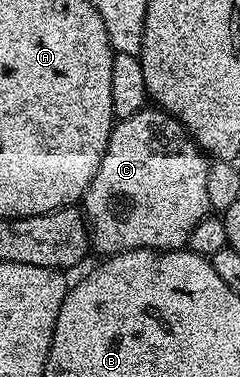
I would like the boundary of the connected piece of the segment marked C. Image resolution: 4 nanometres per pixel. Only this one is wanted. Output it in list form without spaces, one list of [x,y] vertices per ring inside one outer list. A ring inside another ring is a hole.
[[[146,108],[114,125],[103,152],[99,172],[91,180],[83,199],[83,213],[91,235],[91,246],[101,256],[124,250],[179,250],[188,243],[199,220],[210,213],[207,200],[209,162],[200,146],[178,118],[160,108]]]

